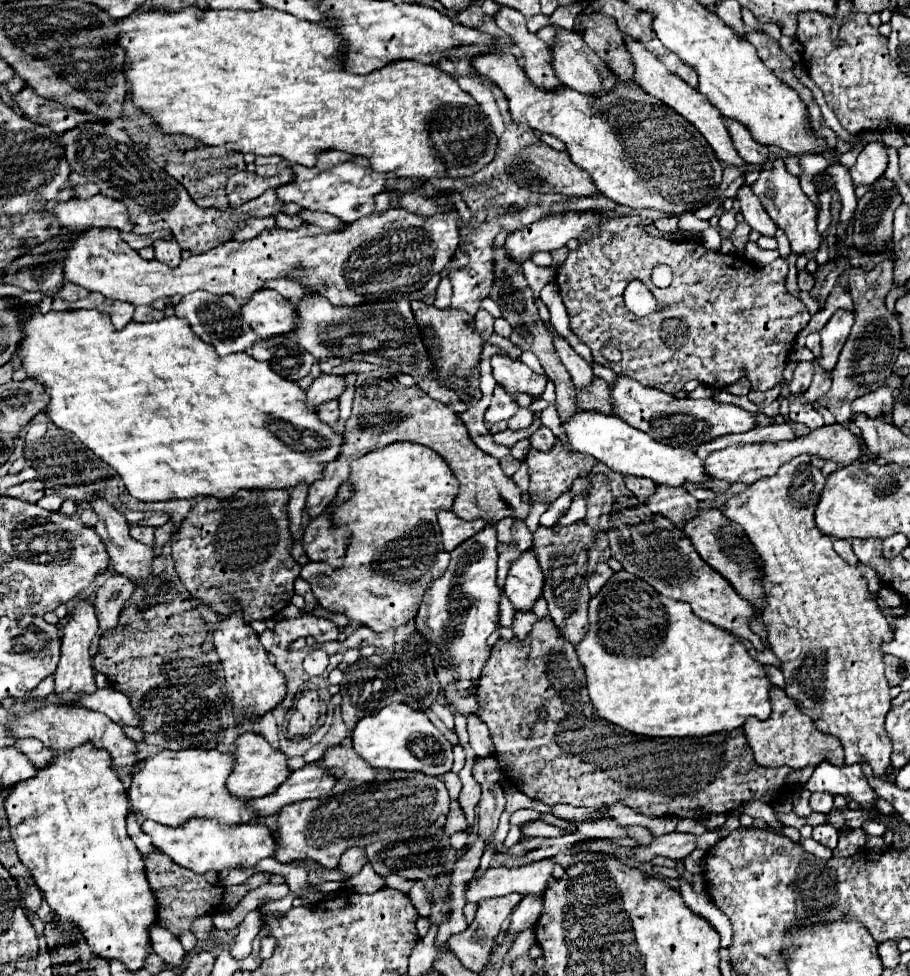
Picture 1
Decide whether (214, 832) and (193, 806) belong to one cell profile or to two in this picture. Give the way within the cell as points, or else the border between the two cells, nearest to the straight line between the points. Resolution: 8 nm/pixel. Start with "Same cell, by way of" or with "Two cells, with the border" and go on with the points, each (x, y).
Two cells, with the border (140, 820), (150, 819), (171, 827), (183, 826), (188, 820), (194, 818), (216, 819), (221, 823), (229, 825), (256, 821)

